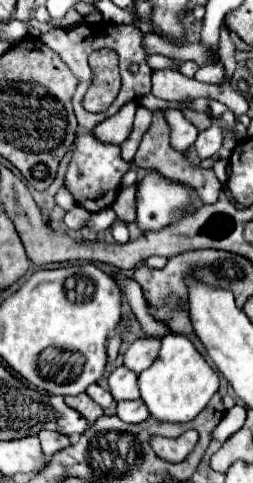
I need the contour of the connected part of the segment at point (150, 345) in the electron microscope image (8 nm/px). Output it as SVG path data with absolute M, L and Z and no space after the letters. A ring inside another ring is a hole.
M158 337L138 339L128 347L124 355L124 365L134 373L142 373L144 369L150 367L150 363L154 363L154 359L158 357L158 349L160 349Z

